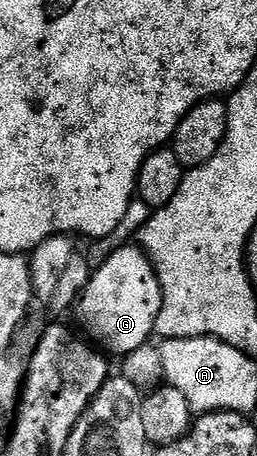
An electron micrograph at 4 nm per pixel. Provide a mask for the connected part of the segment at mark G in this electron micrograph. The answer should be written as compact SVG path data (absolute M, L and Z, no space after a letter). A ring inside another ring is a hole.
M129 244L113 249L104 264L93 271L85 292L76 304L84 331L107 353L125 356L147 345L155 333L163 304L161 284L155 268L141 247Z

